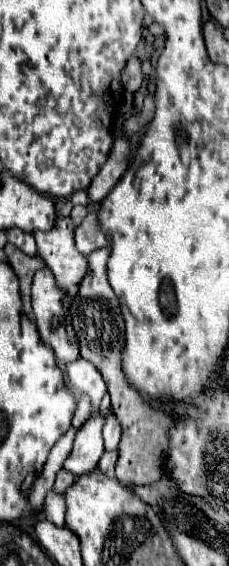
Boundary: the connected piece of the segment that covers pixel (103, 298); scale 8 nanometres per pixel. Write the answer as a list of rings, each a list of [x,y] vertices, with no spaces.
[[[101,248],[87,256],[89,268],[79,284],[79,292],[75,298],[71,298],[69,304],[69,316],[79,340],[79,352],[81,358],[91,362],[103,376],[111,404],[113,414],[117,416],[123,436],[119,444],[119,460],[115,466],[115,476],[121,484],[153,484],[163,478],[167,454],[169,454],[169,432],[171,416],[167,416],[161,410],[153,410],[149,402],[143,400],[139,392],[131,384],[127,384],[127,376],[123,374],[121,356],[125,346],[125,334],[123,334],[123,312],[119,298],[115,296],[109,280],[107,280],[107,258],[109,250]]]

